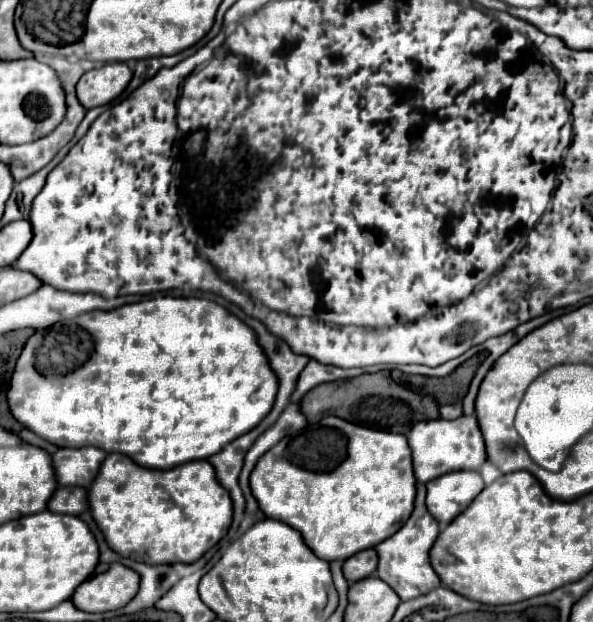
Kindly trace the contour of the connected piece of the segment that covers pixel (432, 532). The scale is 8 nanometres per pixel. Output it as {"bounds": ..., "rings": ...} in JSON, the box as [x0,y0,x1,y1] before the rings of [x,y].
{"bounds":[375,496,441,600],"rings":[[[417,496],[415,498],[415,510],[413,510],[411,518],[391,538],[377,544],[375,550],[381,558],[379,560],[381,562],[381,574],[379,576],[383,582],[387,582],[399,594],[401,600],[417,598],[419,594],[427,594],[429,590],[441,586],[441,580],[429,562],[429,550],[435,544],[439,532],[441,532],[439,524],[427,512],[425,504],[421,504],[421,496]]]}

